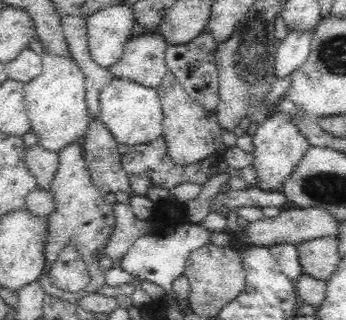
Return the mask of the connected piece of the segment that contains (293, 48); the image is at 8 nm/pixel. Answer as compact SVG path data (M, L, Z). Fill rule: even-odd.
M288 29L276 54L276 80L294 72L310 54L315 29Z

